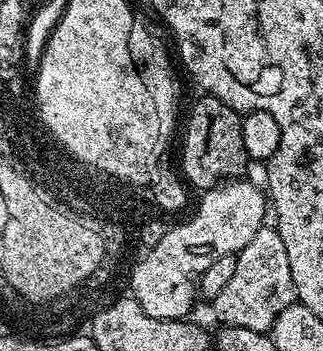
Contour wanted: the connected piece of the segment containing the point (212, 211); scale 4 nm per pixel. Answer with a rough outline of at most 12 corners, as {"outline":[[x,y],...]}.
{"outline":[[206,189],[198,219],[135,273],[149,318],[182,320],[217,258],[263,227],[264,189]]}

